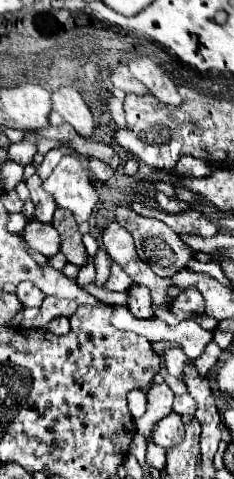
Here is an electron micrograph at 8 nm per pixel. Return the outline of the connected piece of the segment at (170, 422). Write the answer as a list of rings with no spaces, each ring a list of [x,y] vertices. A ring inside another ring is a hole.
[[[170,413],[168,417],[164,417],[152,433],[152,441],[156,445],[162,445],[164,449],[172,449],[174,445],[182,443],[182,437],[184,437],[184,423],[178,413]]]

